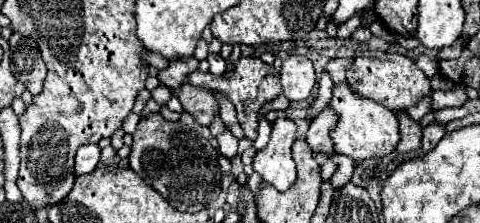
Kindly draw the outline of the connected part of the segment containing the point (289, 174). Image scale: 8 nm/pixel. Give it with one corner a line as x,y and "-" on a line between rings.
277,118
273,124
269,144
253,158
253,170
271,186
285,192
295,180
295,160
291,158
291,144
295,142
295,122

